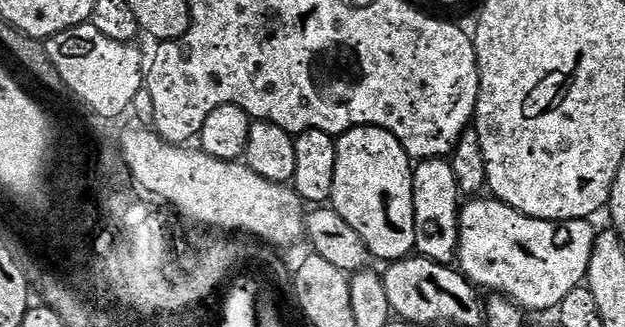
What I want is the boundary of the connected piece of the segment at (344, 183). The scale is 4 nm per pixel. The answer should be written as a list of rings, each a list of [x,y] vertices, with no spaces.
[[[352,127],[336,139],[336,160],[332,178],[330,206],[337,211],[366,241],[369,253],[377,260],[395,261],[406,259],[413,254],[416,245],[416,222],[414,221],[414,201],[412,200],[413,160],[402,149],[398,137],[394,137],[381,127]]]

